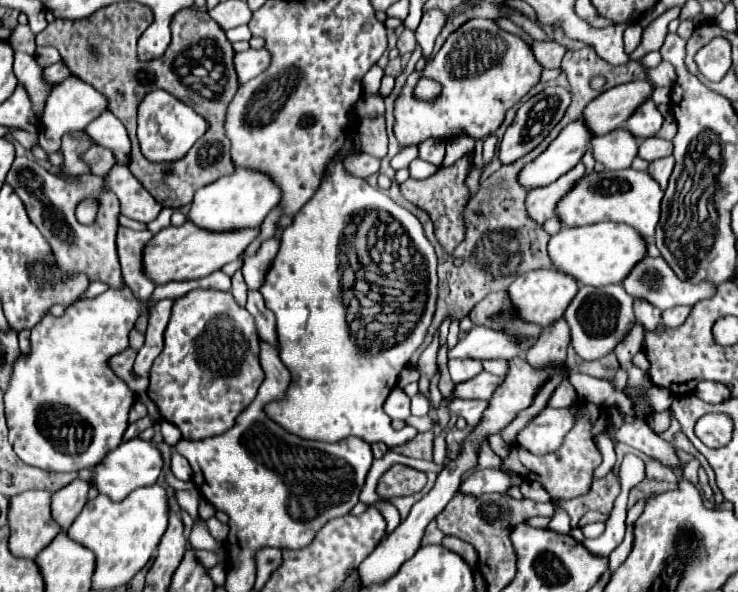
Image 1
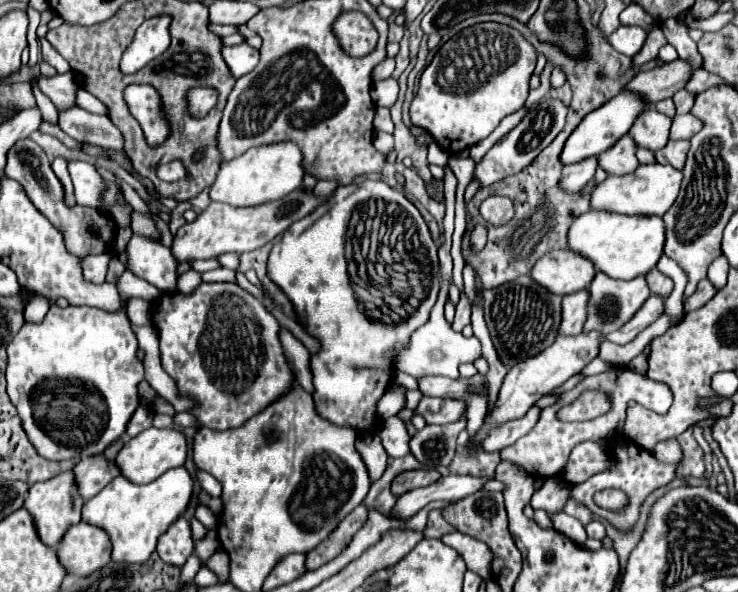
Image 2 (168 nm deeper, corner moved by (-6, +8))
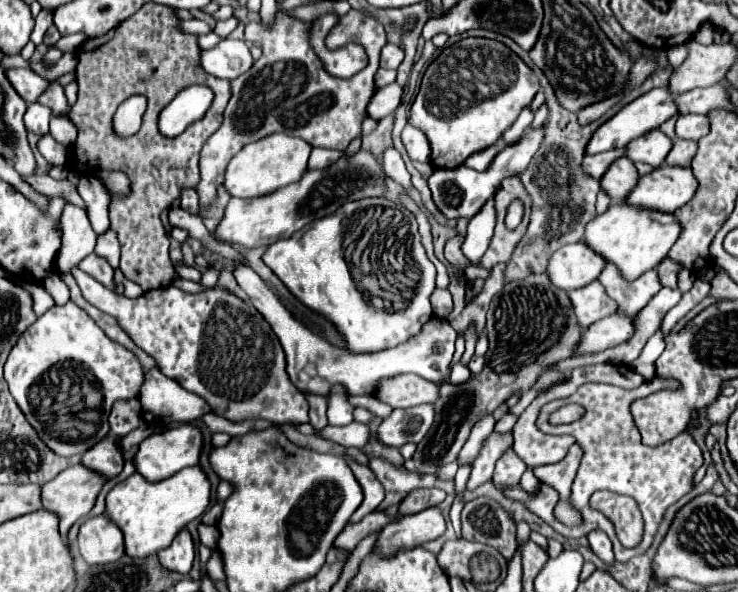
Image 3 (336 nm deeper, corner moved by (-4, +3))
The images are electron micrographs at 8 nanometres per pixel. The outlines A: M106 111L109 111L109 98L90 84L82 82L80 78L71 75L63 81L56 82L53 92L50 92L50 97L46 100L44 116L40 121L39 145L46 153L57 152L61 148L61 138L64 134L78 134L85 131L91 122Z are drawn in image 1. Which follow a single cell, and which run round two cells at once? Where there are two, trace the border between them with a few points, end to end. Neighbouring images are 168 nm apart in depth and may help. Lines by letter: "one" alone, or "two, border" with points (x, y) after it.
A: one

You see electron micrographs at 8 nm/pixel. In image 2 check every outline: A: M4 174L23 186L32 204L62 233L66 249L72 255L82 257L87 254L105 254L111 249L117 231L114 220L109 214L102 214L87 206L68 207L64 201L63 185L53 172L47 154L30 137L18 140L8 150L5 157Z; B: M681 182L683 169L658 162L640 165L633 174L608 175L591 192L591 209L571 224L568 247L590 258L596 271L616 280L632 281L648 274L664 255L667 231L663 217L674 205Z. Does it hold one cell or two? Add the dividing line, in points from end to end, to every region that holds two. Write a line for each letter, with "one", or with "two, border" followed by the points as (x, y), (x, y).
A: one
B: two, border (591, 209), (605, 209), (626, 214), (658, 214), (662, 217)

